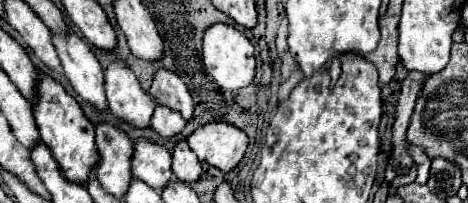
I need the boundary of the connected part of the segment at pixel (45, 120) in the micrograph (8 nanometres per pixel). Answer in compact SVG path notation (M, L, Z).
M39 72L39 78L41 78L41 94L37 102L33 104L33 114L37 120L39 132L41 132L41 140L51 150L63 176L69 182L85 186L89 182L89 176L97 170L97 164L101 160L99 150L95 146L95 128L83 116L83 110L79 108L77 100L69 96L59 82L45 76L43 72Z

